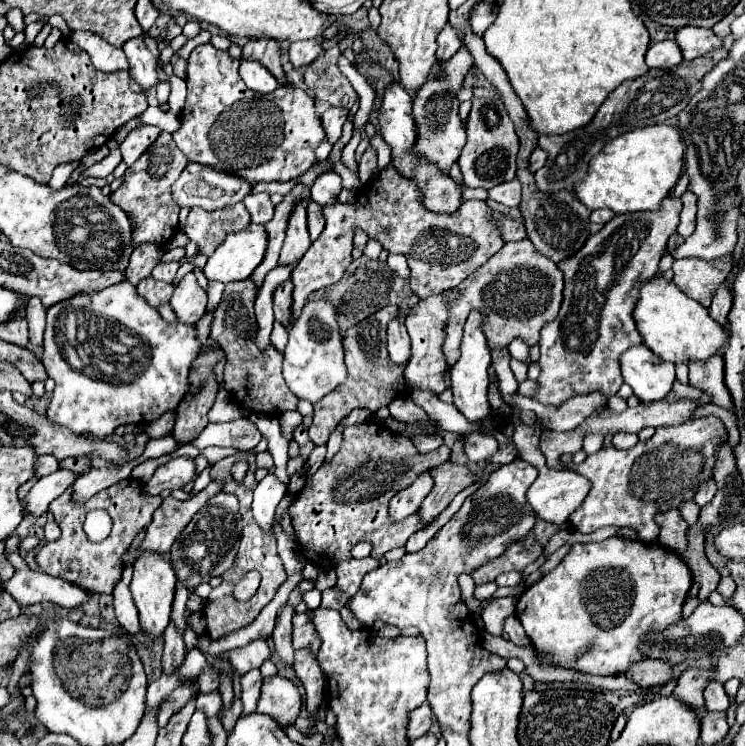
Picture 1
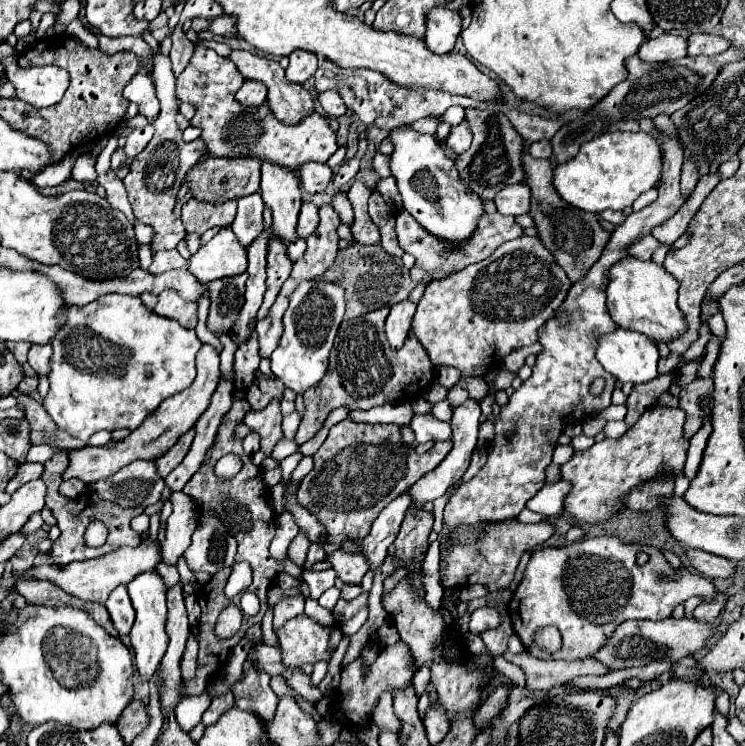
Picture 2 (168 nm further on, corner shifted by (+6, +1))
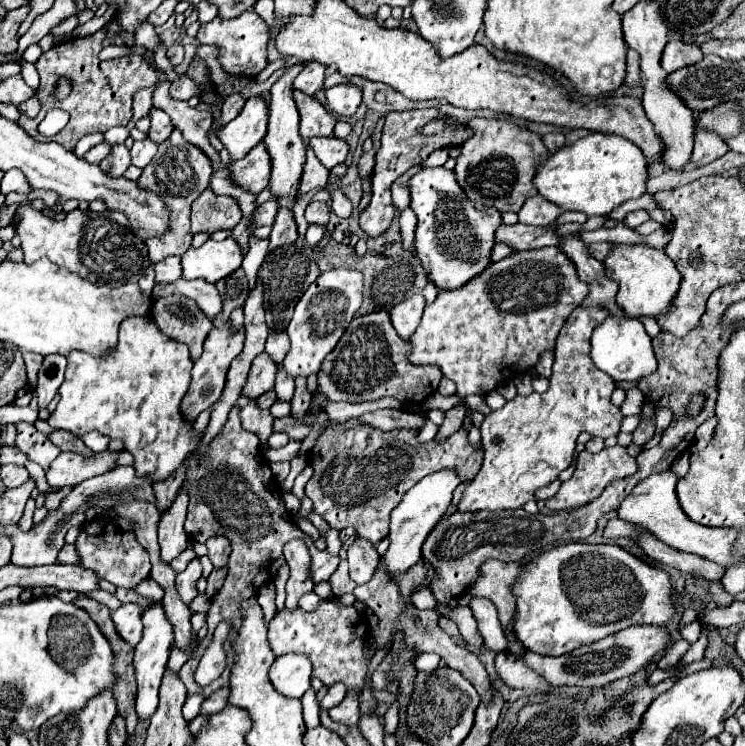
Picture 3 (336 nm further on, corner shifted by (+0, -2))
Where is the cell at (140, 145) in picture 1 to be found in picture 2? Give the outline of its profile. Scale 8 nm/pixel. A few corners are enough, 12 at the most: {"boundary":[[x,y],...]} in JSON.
{"boundary":[[153,126],[135,128],[125,142],[127,158],[135,158],[153,138]]}

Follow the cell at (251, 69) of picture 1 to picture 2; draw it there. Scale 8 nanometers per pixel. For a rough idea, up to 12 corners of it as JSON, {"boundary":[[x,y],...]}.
{"boundary":[[245,80],[235,94],[243,106],[257,108],[267,98],[261,82]]}

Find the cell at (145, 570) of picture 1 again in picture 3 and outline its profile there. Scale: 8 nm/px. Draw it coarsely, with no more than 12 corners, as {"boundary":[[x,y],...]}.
{"boundary":[[161,607],[143,611],[135,647],[137,715],[157,709],[159,683],[173,647]]}

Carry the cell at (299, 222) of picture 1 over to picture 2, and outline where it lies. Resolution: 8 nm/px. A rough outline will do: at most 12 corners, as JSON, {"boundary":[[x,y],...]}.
{"boundary":[[261,164],[261,196],[273,232],[297,238],[301,190],[295,170]]}

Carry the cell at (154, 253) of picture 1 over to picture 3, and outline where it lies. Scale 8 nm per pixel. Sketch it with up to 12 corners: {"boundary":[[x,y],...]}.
{"boundary":[[153,87],[141,89],[133,99],[129,131],[151,107]]}

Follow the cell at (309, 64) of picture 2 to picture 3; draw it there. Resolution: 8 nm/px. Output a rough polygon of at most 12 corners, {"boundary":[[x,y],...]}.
{"boundary":[[303,63],[293,87],[315,95],[323,89],[325,65]]}

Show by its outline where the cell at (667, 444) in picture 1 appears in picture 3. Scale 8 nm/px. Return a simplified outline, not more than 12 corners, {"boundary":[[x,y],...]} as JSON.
{"boundary":[[621,445],[581,451],[575,473],[547,499],[575,509],[639,469]]}

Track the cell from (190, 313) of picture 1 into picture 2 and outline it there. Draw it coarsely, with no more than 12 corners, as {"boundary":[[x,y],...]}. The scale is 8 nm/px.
{"boundary":[[161,292],[153,312],[177,320],[197,326],[197,304],[177,292]]}

